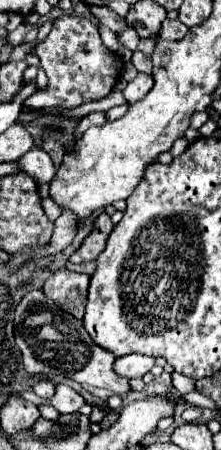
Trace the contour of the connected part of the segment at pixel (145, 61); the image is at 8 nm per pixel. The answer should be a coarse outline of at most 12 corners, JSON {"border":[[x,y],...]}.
{"border":[[139,49],[133,51],[131,63],[137,71],[151,73],[151,57]]}

